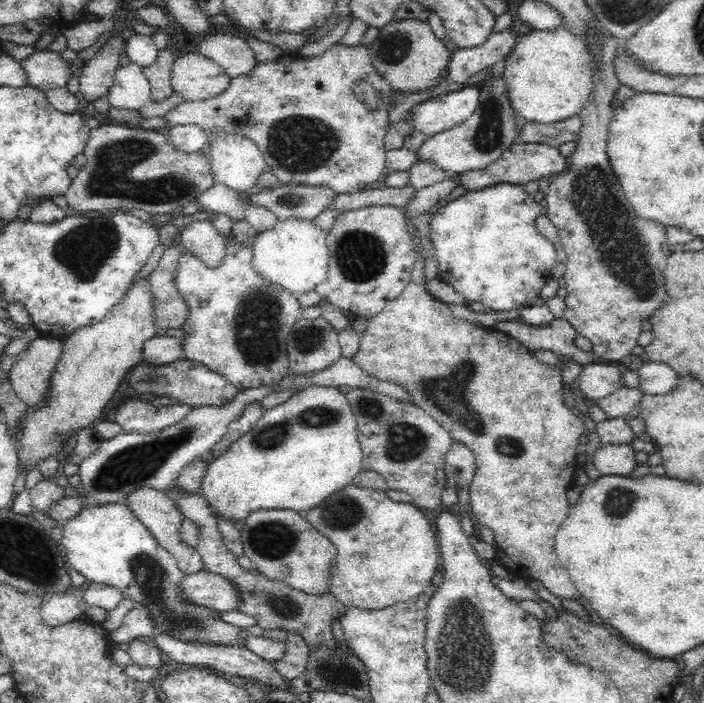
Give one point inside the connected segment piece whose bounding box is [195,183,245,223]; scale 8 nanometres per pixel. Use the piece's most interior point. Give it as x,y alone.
220,198

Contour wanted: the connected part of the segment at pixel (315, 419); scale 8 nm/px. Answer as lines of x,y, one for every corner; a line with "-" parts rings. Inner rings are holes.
316,385
311,388
303,389
302,392
295,393
286,402
279,404
276,408
266,409
258,423
245,435
235,440
226,452
220,453
207,466
206,472
201,483
201,494
207,502
210,503
211,508
222,514
226,520
241,520
244,521
250,512
280,509
292,510
298,513
305,513
311,508
318,506
324,499
336,492
340,492
344,488
353,485
355,476
363,470
363,454
361,444
358,440
357,421
353,416
351,407
348,404
348,399
345,392
340,393
336,388
329,388
329,386

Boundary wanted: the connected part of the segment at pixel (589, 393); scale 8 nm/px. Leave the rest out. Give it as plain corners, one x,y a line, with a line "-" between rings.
604,363
582,366
577,381
580,390
591,400
610,396
623,386
623,378
617,368

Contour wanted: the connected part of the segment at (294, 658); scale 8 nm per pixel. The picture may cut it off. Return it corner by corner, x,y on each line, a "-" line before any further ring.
288,633
286,636
286,652
278,660
264,660
272,665
278,675
287,680
298,678
303,674
309,660
308,645
302,641
298,633

